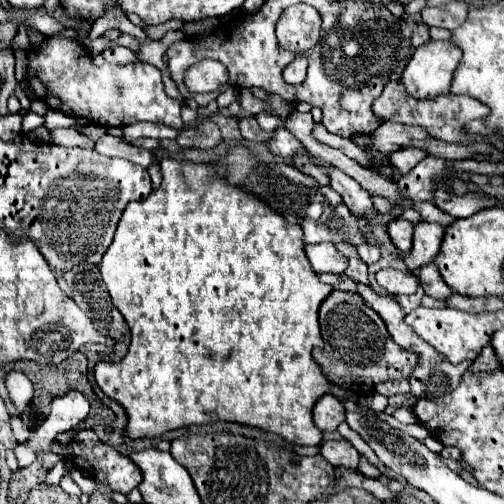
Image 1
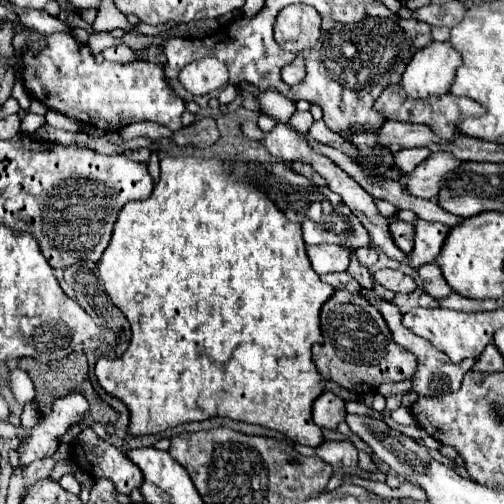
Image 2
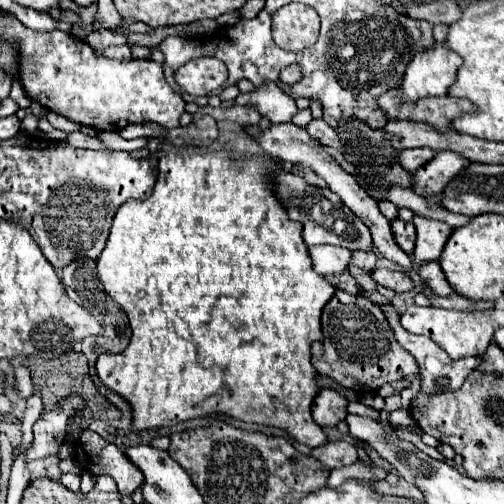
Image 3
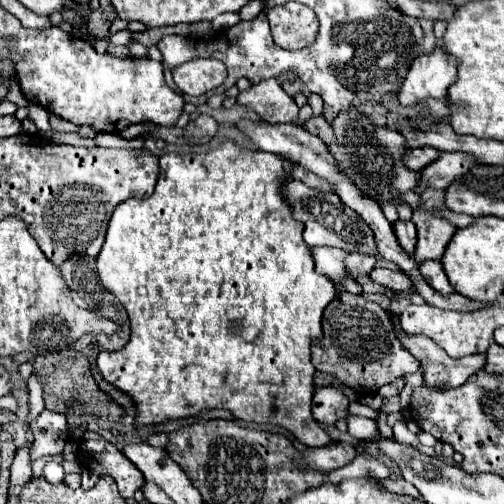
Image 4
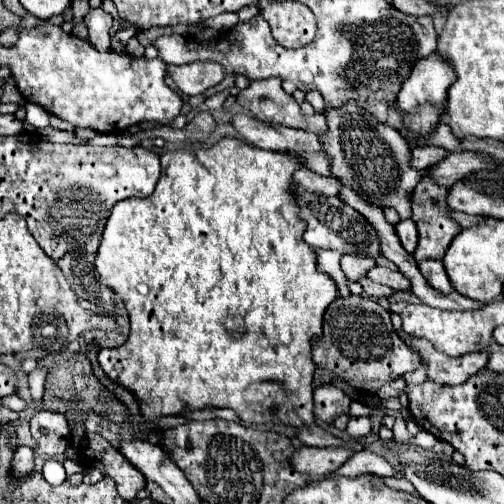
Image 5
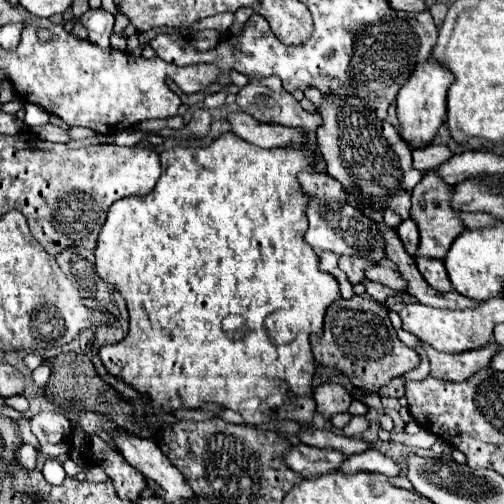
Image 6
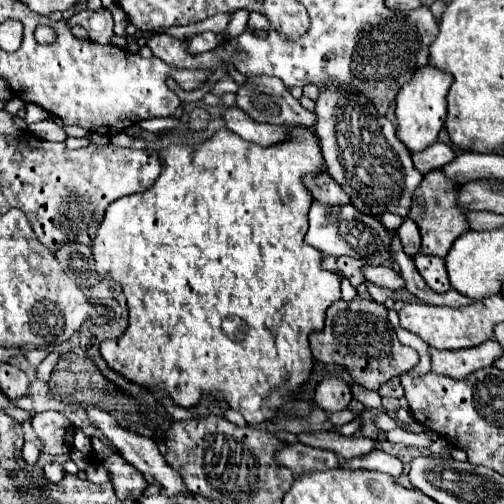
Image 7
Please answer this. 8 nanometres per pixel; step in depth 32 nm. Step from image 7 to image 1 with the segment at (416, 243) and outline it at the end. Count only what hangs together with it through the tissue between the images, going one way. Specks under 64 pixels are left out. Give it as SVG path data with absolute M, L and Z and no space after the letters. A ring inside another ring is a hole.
M394 218L394 220L388 222L388 234L390 234L394 246L402 254L410 252L410 248L412 248L412 232L414 232L414 224L412 222L406 222L402 218Z

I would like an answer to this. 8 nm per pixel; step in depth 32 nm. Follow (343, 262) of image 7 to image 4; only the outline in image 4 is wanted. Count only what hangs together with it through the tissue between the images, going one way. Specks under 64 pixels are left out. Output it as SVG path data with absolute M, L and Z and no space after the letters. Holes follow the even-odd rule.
M348 254L346 260L344 260L344 268L346 268L346 274L350 278L356 278L360 274L368 274L376 264L376 258L372 256L364 256L364 254Z

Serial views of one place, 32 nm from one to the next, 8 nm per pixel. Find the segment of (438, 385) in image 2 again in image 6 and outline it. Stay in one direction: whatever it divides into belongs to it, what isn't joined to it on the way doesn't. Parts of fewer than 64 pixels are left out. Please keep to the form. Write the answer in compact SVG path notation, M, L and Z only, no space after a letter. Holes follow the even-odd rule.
M490 342L478 350L468 350L458 354L438 352L426 344L426 354L430 358L432 376L460 382L460 380L466 380L466 376L472 376L476 370L486 368L492 362L492 358L498 354L498 344Z

